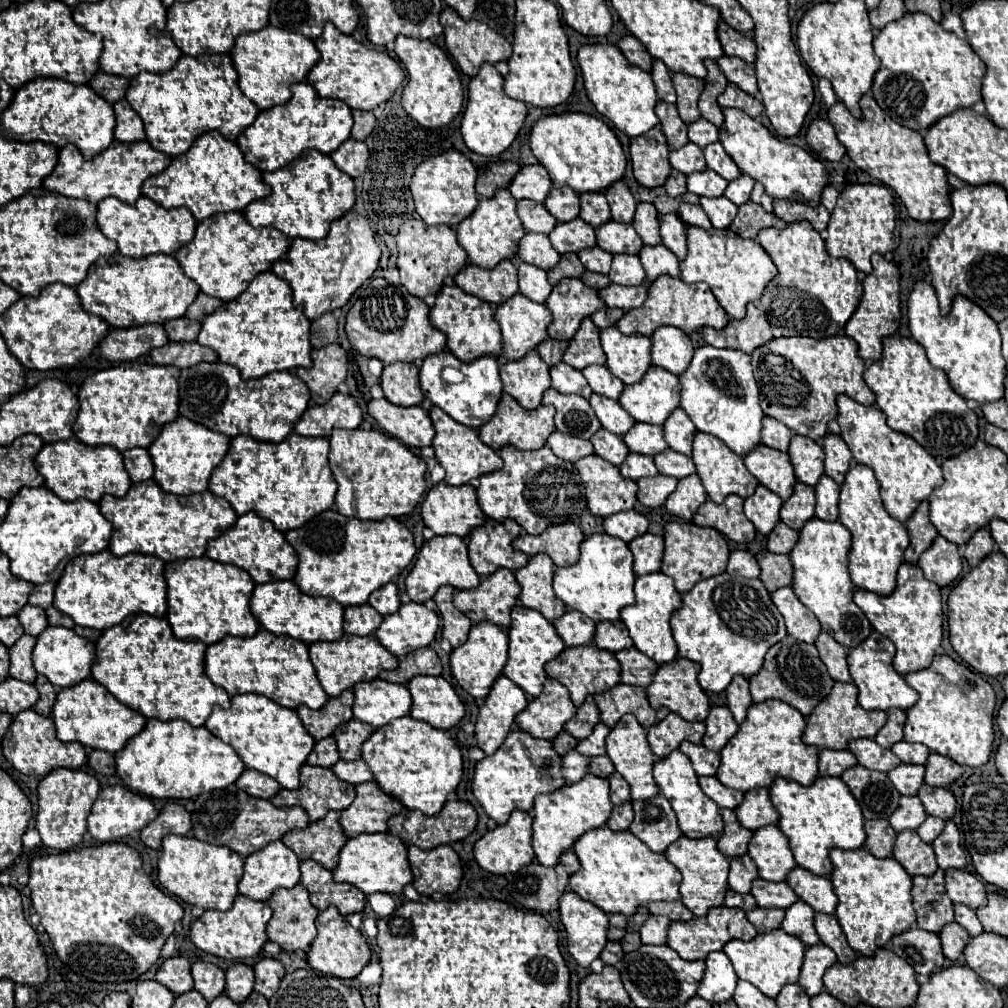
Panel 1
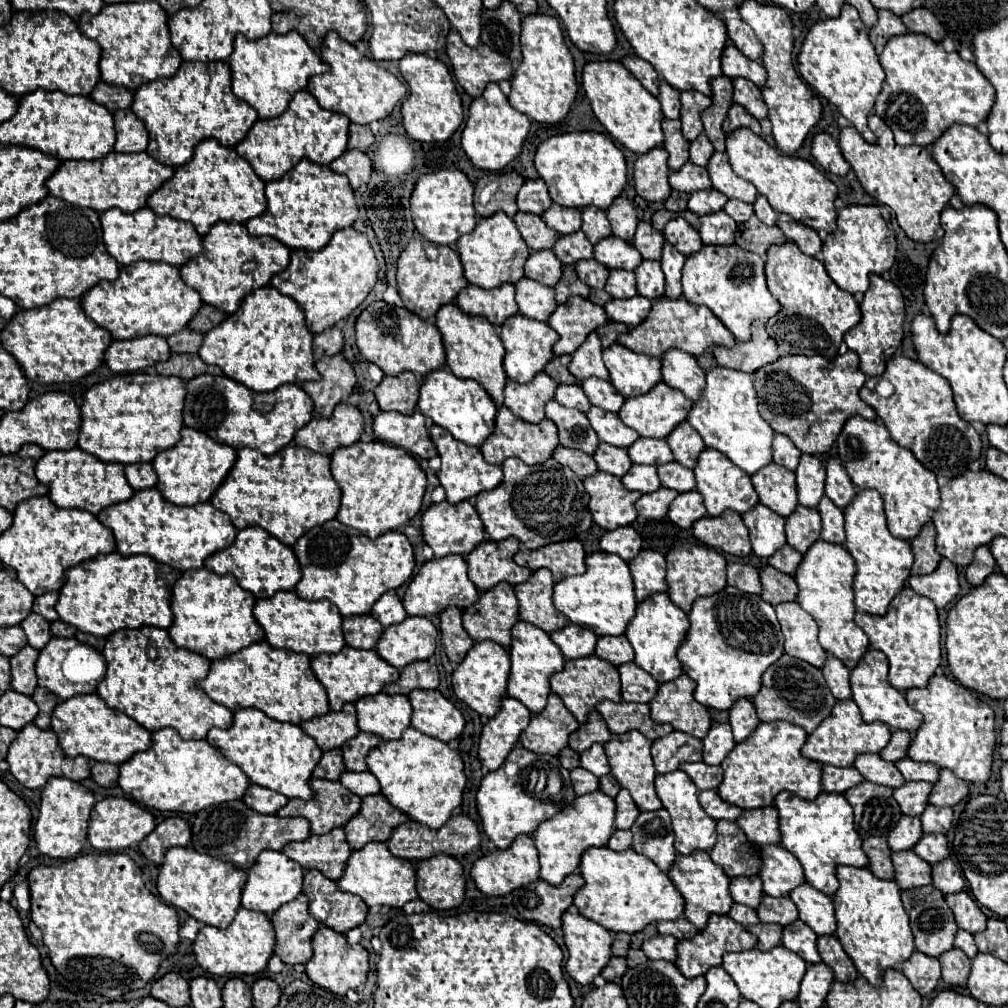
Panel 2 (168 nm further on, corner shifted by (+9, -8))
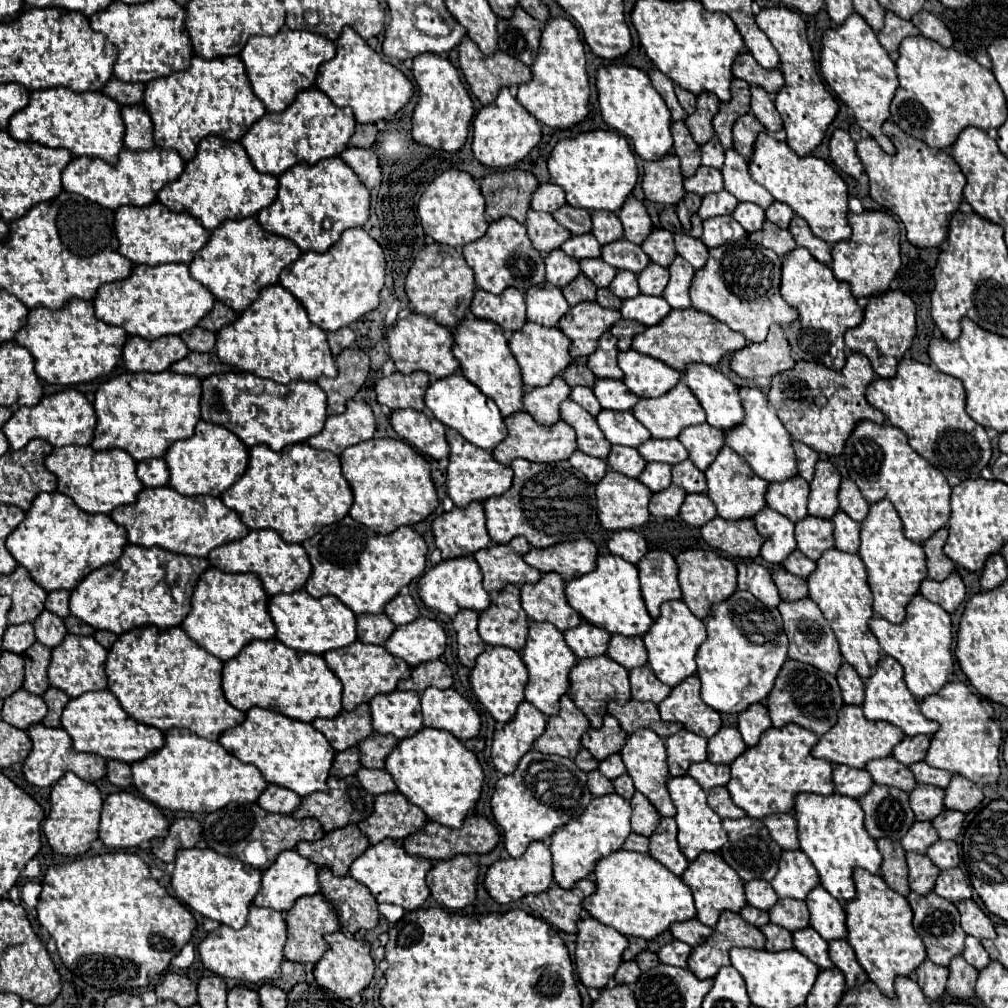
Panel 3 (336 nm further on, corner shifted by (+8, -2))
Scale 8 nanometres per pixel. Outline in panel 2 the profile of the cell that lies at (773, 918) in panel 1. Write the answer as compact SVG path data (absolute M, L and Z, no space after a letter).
M758 923L758 925L748 927L748 931L758 937L758 949L760 949L760 951L774 949L776 945L782 943L782 927L778 927L778 925Z

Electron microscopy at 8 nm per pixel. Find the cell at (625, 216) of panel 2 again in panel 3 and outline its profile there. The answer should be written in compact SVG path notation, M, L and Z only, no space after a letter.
M633 195L627 197L627 203L623 203L623 211L617 213L623 229L625 229L625 239L629 239L631 243L641 245L643 239L651 233L653 223L647 215L647 209L641 201L637 201Z

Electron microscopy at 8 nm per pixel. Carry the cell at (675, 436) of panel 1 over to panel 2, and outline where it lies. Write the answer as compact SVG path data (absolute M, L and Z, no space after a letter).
M680 423L668 437L666 437L674 459L678 463L682 463L684 467L694 469L698 455L702 453L702 449L706 449L702 437L698 435L698 431L694 427L690 427L688 423Z

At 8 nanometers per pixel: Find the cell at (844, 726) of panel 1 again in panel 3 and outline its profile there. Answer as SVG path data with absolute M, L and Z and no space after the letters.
M843 705L839 709L839 719L831 731L821 735L819 743L811 749L815 757L831 761L831 763L843 763L849 767L865 767L867 761L879 759L879 757L889 757L893 747L903 739L903 731L899 727L891 727L891 723L879 723L879 721L869 721L865 719L861 707L855 705Z

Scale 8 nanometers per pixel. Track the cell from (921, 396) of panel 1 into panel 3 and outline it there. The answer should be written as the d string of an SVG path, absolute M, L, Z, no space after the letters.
M903 359L897 367L895 377L887 377L887 379L875 379L869 383L867 387L867 401L881 409L883 415L887 417L887 421L895 427L899 427L901 431L907 433L909 445L923 457L927 459L933 467L937 467L945 477L955 475L959 479L977 479L981 469L989 465L991 461L991 441L985 433L985 427L975 423L967 411L965 411L965 389L961 385L959 379L949 377L945 373L939 373L935 369L931 369L925 363L913 361L913 359Z

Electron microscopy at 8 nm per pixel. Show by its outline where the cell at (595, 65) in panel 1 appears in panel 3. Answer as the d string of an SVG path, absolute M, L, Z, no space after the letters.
M613 63L597 69L595 87L599 93L603 121L609 127L617 129L621 135L625 135L633 143L633 149L641 159L659 159L661 155L667 155L671 151L673 147L673 137L669 131L671 115L661 95L649 83L647 73L631 65Z

